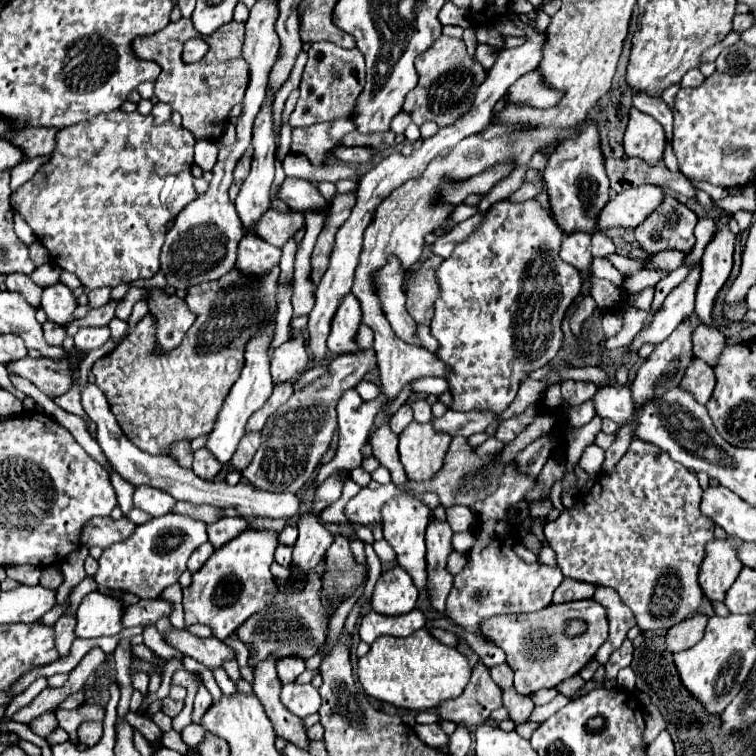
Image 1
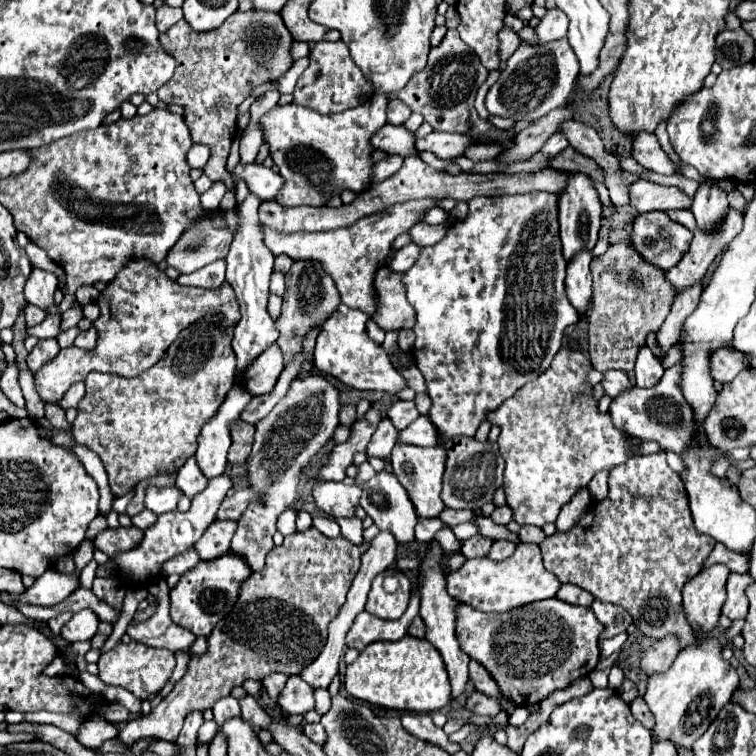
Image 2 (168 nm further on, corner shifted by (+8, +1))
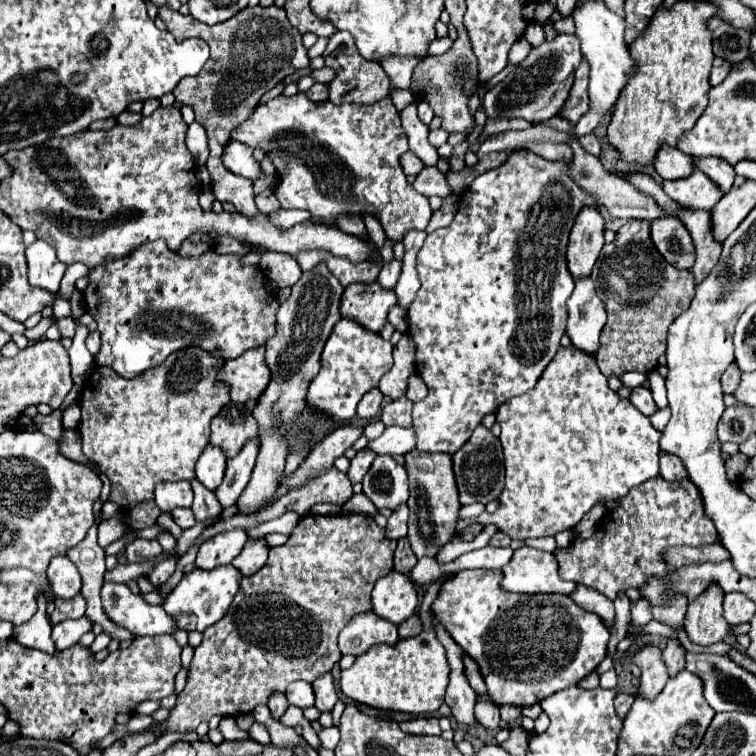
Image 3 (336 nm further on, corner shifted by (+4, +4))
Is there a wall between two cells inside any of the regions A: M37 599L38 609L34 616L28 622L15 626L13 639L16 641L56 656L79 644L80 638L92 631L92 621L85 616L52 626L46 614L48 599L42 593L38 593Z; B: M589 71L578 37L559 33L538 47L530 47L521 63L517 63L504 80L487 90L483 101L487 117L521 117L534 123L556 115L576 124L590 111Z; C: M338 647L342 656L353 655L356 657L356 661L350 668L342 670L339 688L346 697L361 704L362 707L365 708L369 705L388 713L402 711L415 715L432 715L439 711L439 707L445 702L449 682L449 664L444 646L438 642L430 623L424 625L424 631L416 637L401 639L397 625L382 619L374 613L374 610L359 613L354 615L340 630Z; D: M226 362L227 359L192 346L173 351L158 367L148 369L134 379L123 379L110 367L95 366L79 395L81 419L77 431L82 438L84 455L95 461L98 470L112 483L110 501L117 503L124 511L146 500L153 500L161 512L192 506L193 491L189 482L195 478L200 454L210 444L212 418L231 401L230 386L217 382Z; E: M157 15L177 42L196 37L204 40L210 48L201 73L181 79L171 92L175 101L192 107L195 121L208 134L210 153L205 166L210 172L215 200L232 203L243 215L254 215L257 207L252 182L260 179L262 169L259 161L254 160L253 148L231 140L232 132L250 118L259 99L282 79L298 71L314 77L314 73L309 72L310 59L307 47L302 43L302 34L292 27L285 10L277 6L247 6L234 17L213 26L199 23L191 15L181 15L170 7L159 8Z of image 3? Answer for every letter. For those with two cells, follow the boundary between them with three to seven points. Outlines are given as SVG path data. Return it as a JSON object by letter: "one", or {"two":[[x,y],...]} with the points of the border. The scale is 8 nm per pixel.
{"A":{"two":[[52,626],[50,636],[55,647],[60,652]]},"B":{"two":[[583,60],[574,72],[572,84],[566,98],[557,111],[557,115]]},"C":{"two":[[399,639],[393,644],[374,644],[356,657]]},"D":{"two":[[188,482],[185,479],[160,481],[154,487],[153,499]]},"E":{"two":[[231,140],[222,151],[221,162],[227,170],[245,177],[251,182]]}}

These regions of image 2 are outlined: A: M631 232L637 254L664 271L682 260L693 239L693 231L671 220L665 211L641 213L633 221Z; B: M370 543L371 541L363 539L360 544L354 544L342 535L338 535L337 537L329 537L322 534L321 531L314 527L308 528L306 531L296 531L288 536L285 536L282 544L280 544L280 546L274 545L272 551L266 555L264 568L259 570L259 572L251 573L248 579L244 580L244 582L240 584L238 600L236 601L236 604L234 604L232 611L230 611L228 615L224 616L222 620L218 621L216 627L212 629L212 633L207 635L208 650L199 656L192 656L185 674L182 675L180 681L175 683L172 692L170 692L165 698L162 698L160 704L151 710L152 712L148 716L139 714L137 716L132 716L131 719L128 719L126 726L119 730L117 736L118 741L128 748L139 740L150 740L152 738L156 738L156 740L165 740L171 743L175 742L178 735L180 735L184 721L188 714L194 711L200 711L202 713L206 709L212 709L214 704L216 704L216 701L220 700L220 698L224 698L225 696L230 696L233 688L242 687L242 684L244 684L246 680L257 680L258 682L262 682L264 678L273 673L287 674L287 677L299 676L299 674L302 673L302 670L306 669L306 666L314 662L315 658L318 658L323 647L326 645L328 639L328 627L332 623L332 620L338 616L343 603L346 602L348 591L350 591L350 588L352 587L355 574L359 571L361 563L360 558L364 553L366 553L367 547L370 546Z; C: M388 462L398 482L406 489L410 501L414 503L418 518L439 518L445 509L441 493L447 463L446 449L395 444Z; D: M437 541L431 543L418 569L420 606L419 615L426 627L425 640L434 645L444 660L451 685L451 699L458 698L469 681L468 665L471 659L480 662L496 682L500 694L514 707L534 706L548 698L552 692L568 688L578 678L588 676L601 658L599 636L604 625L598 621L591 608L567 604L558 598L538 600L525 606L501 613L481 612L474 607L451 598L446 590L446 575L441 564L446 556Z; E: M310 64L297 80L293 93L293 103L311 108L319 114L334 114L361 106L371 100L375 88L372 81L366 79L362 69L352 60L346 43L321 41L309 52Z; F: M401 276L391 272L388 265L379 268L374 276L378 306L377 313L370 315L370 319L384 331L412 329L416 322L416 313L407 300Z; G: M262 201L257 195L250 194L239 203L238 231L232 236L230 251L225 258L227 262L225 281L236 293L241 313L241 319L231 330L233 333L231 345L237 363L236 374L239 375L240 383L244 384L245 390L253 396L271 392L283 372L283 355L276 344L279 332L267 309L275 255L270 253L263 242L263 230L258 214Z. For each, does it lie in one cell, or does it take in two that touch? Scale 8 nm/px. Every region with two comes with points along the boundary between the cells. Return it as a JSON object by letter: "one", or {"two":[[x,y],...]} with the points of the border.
{"A":"one","B":"one","C":"one","D":{"two":[[458,602],[454,610],[455,638],[459,647],[470,659]]},"E":"one","F":"one","G":{"two":[[275,343],[268,345],[239,375]]}}

